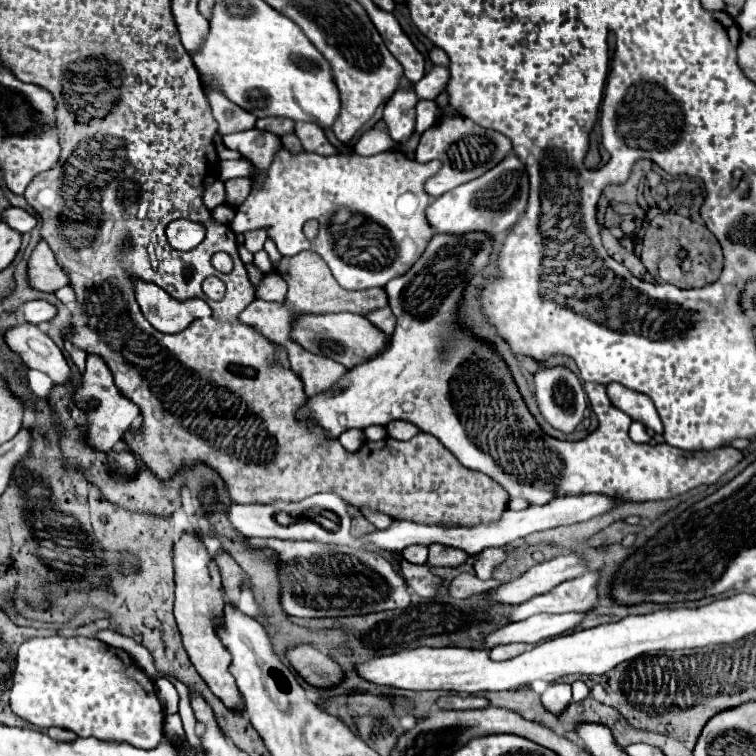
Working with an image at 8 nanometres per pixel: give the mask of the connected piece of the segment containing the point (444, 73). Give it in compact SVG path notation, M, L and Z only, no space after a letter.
M432 66L432 70L420 82L414 84L414 90L422 100L436 100L436 96L444 92L446 84L448 84L448 68Z

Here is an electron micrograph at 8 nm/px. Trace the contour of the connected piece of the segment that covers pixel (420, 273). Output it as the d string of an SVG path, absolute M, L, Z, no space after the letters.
M434 234L424 254L418 258L418 262L414 262L412 270L388 282L388 304L398 320L390 348L384 354L354 366L354 370L348 370L334 386L330 386L322 394L310 396L306 404L296 412L298 422L306 422L306 426L310 428L308 422L314 420L314 426L320 426L330 440L338 440L340 434L350 428L366 430L368 426L386 426L392 420L412 422L420 426L422 432L436 436L466 468L494 478L494 482L498 482L508 492L510 500L524 498L528 506L542 506L546 502L552 502L556 496L578 494L606 494L608 498L622 498L622 502L666 500L684 494L700 484L718 482L720 476L724 476L728 468L732 468L742 458L742 452L730 446L710 452L686 452L668 444L648 446L632 442L628 436L632 418L610 404L606 386L592 382L584 383L583 387L592 412L598 416L598 430L588 434L588 438L580 442L562 442L542 434L540 426L518 394L506 364L500 362L500 358L488 344L464 334L462 328L454 322L454 310L460 300L460 292L466 286L464 270L482 270L488 264L490 250L492 244L490 240L486 240L486 234Z

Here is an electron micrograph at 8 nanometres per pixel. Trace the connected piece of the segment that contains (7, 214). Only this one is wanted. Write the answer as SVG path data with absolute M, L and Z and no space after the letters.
M12 206L2 212L2 220L8 226L12 226L12 230L20 230L20 234L26 234L36 226L36 218L34 216L30 216L28 212L24 212L20 208L12 208Z

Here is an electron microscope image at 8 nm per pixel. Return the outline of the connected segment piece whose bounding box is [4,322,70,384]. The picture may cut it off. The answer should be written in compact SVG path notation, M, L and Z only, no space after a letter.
M20 322L6 330L4 342L24 362L24 366L46 372L54 384L68 380L70 366L64 354L44 332L40 332L38 326Z

